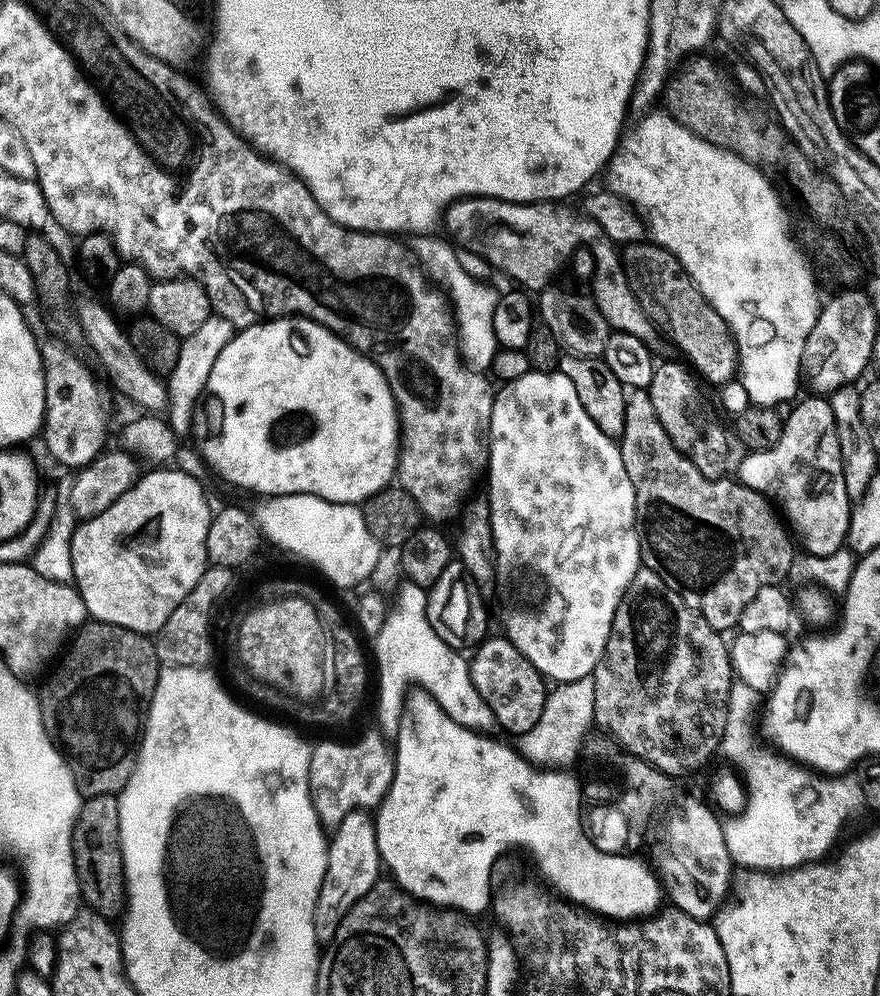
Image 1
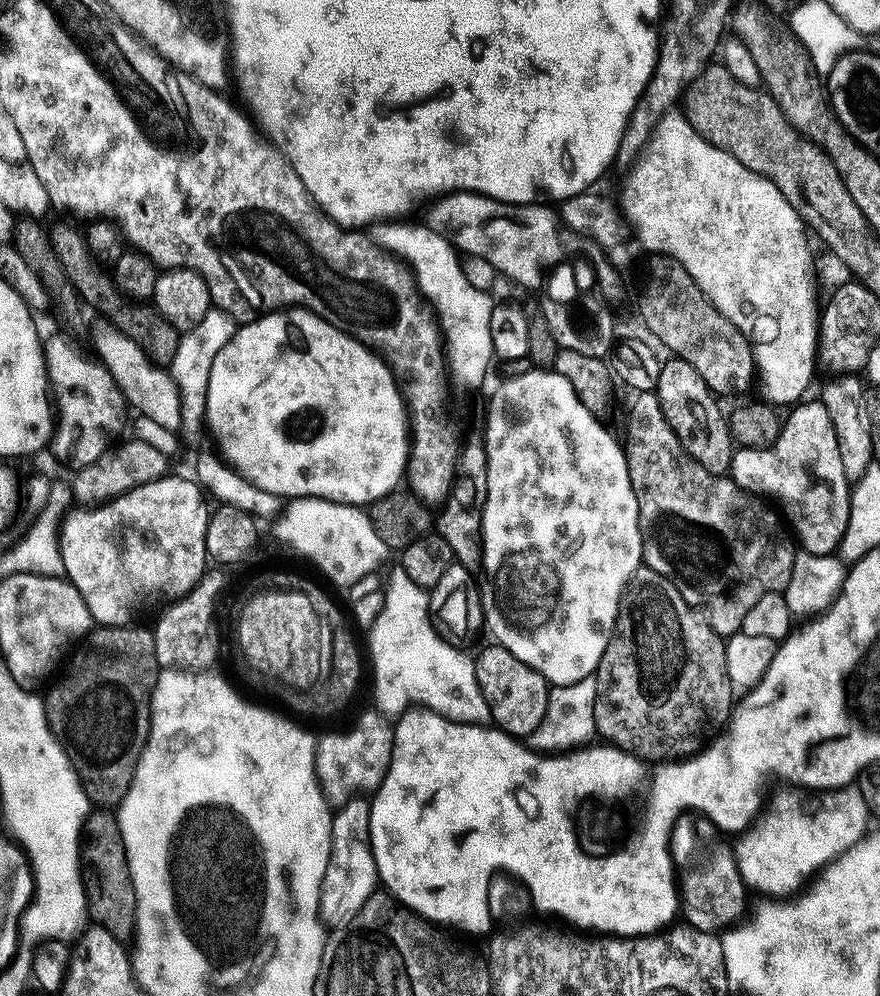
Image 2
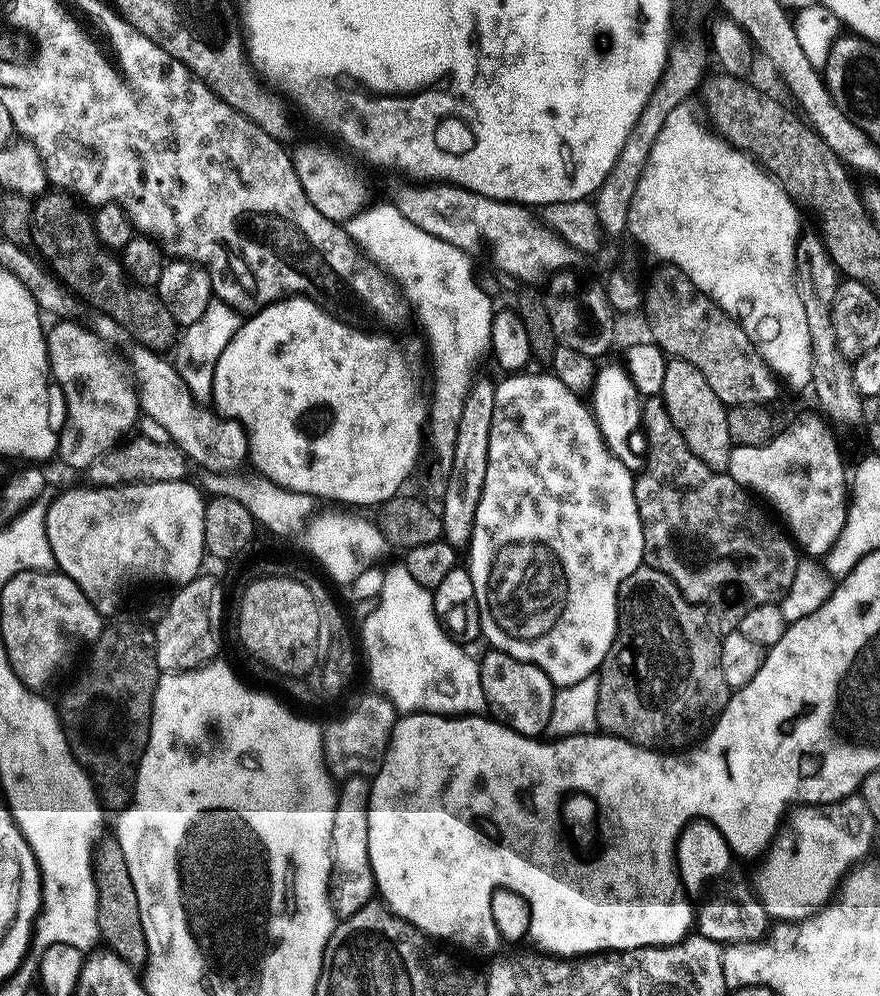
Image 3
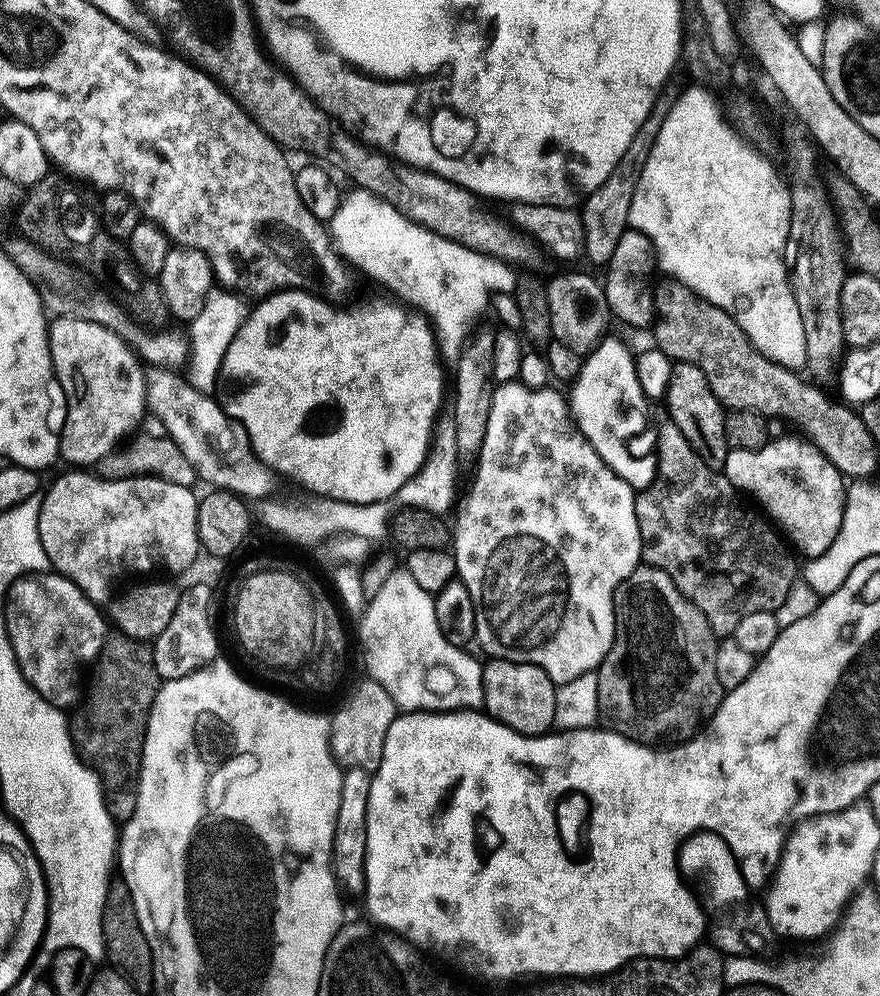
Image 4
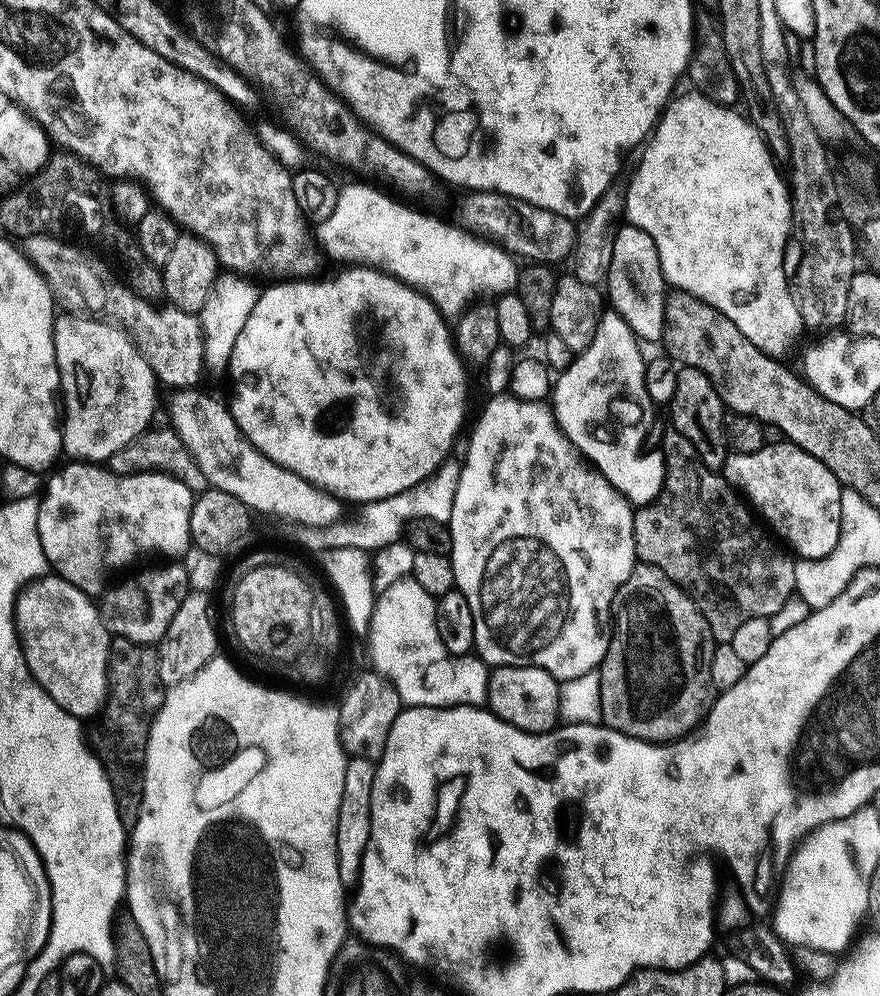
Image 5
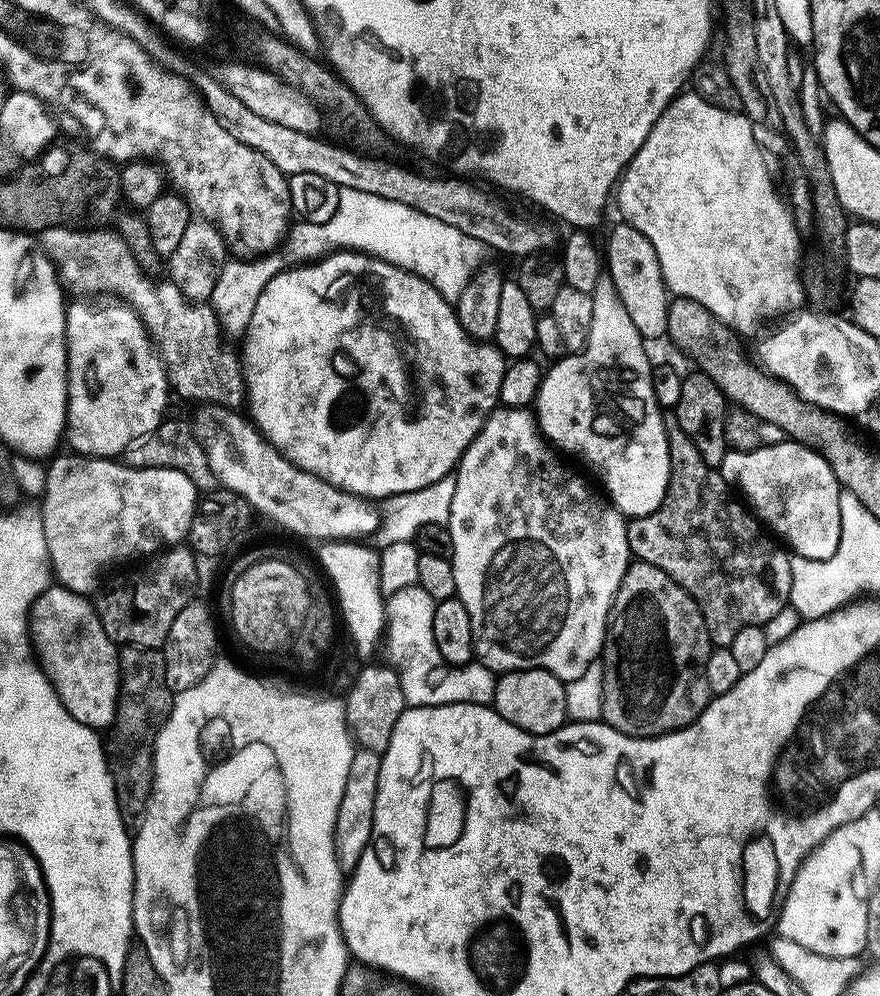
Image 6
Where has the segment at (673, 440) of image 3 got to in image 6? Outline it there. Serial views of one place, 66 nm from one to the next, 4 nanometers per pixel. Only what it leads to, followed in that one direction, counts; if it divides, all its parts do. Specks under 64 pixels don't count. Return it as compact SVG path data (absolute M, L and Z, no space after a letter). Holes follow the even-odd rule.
M665 415L664 425L670 446L670 482L658 510L628 520L630 550L636 560L658 566L658 570L689 592L704 616L713 645L727 646L734 642L734 636L740 630L766 625L789 603L792 581L790 556L765 531L761 521L739 499L736 501L728 493L731 492L730 485L720 477L717 469L708 465L702 454L698 454L698 446L686 438L686 430L678 426L676 415Z

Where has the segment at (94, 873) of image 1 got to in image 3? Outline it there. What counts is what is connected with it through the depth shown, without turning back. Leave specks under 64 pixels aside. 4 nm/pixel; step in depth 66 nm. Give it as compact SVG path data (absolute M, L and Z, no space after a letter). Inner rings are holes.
M114 838L103 841L94 860L96 889L98 890L98 936L105 940L107 951L113 952L122 962L140 970L148 963L148 943L142 926L142 914L138 910L138 894L126 866L126 858L120 843Z

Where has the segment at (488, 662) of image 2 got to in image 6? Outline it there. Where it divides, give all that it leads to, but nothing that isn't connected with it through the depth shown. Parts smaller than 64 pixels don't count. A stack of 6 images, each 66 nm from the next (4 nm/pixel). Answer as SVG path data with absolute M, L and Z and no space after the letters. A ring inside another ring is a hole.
M519 668L496 676L491 707L506 722L526 730L531 736L550 734L568 720L566 684L545 668Z

